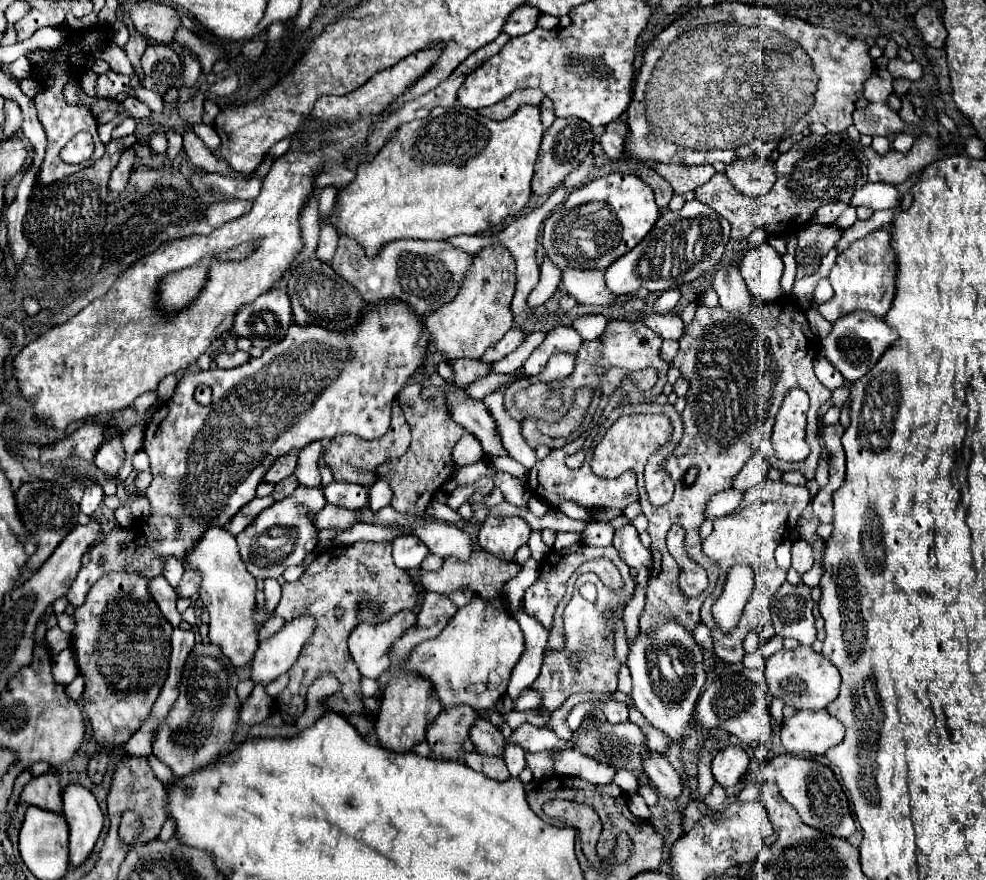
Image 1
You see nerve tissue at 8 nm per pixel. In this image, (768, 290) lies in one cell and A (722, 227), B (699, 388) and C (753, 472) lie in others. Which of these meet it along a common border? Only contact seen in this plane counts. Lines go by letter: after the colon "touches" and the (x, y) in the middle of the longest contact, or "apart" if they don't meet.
A: apart
B: touches (767, 304)
C: apart

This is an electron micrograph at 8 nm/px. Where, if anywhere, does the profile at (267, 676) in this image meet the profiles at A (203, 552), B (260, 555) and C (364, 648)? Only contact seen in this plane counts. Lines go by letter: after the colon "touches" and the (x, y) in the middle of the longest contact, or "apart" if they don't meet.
A: touches (255, 652)
B: apart
C: apart

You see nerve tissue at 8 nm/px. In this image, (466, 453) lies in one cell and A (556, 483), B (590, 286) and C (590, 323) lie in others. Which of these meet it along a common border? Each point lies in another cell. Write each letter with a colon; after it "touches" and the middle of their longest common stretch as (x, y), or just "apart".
A: apart
B: apart
C: apart

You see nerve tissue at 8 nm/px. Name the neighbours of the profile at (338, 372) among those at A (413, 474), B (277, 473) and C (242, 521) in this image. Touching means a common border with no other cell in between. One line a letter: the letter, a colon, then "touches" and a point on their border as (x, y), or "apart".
A: touches (400, 390)
B: touches (275, 459)
C: touches (239, 510)

